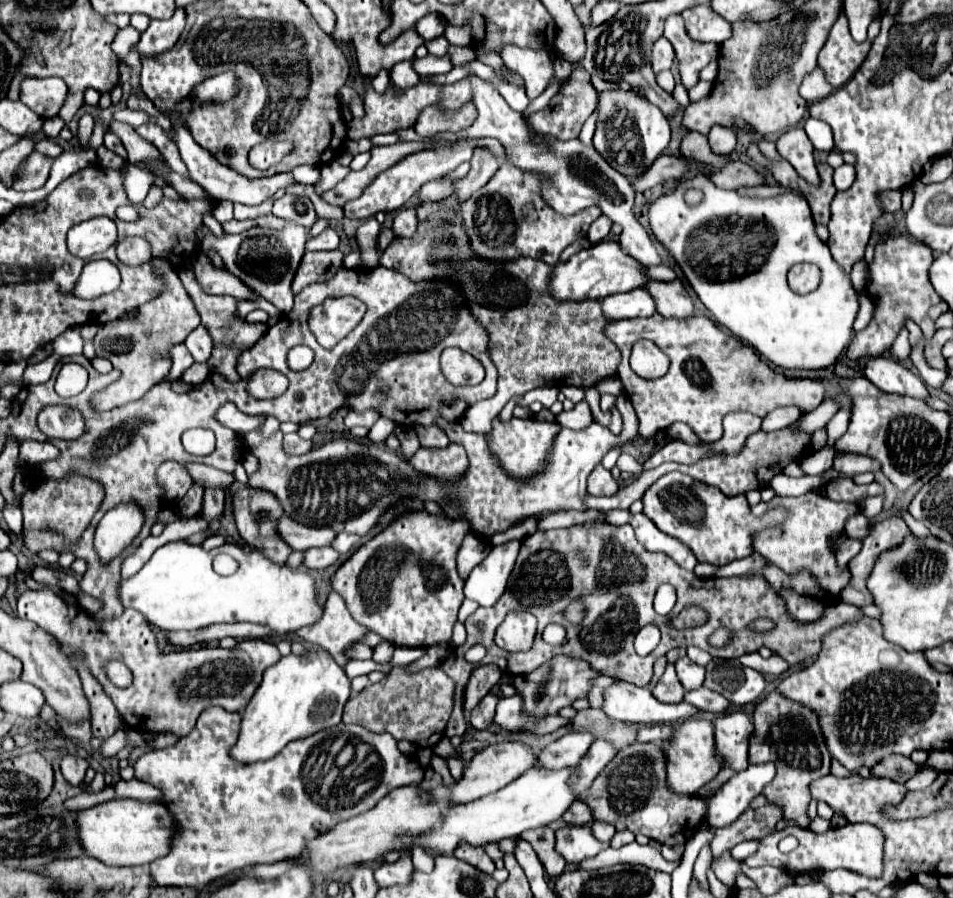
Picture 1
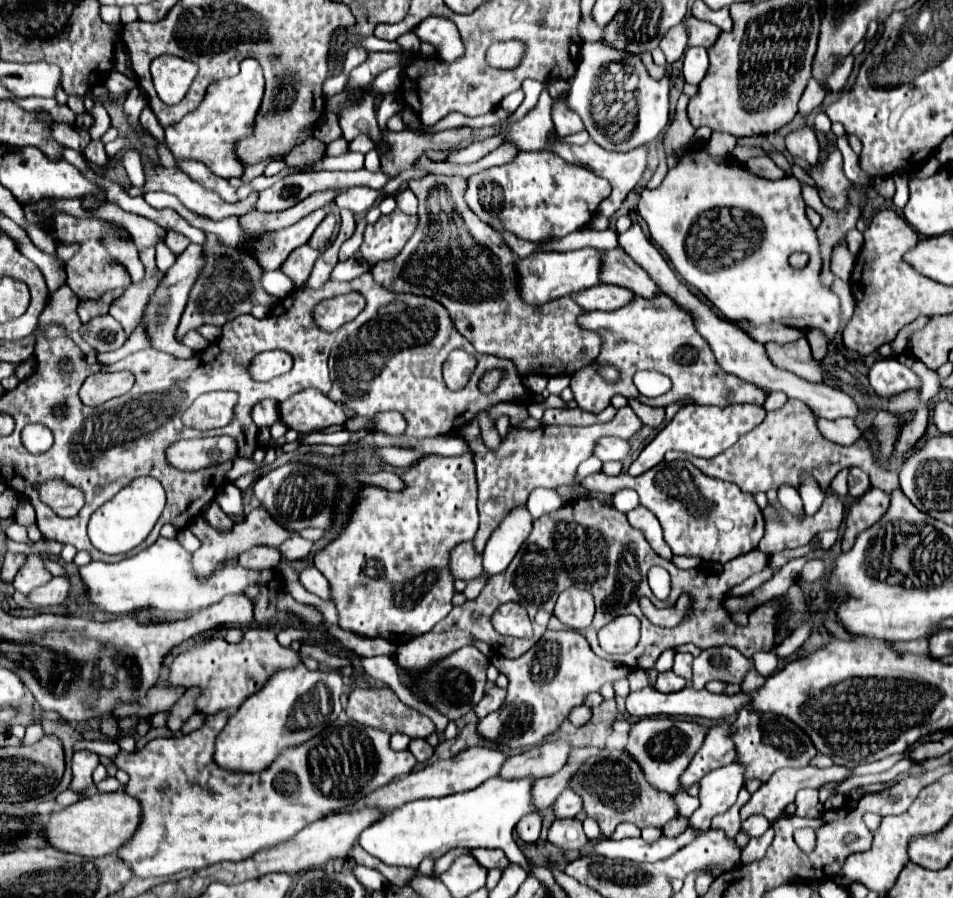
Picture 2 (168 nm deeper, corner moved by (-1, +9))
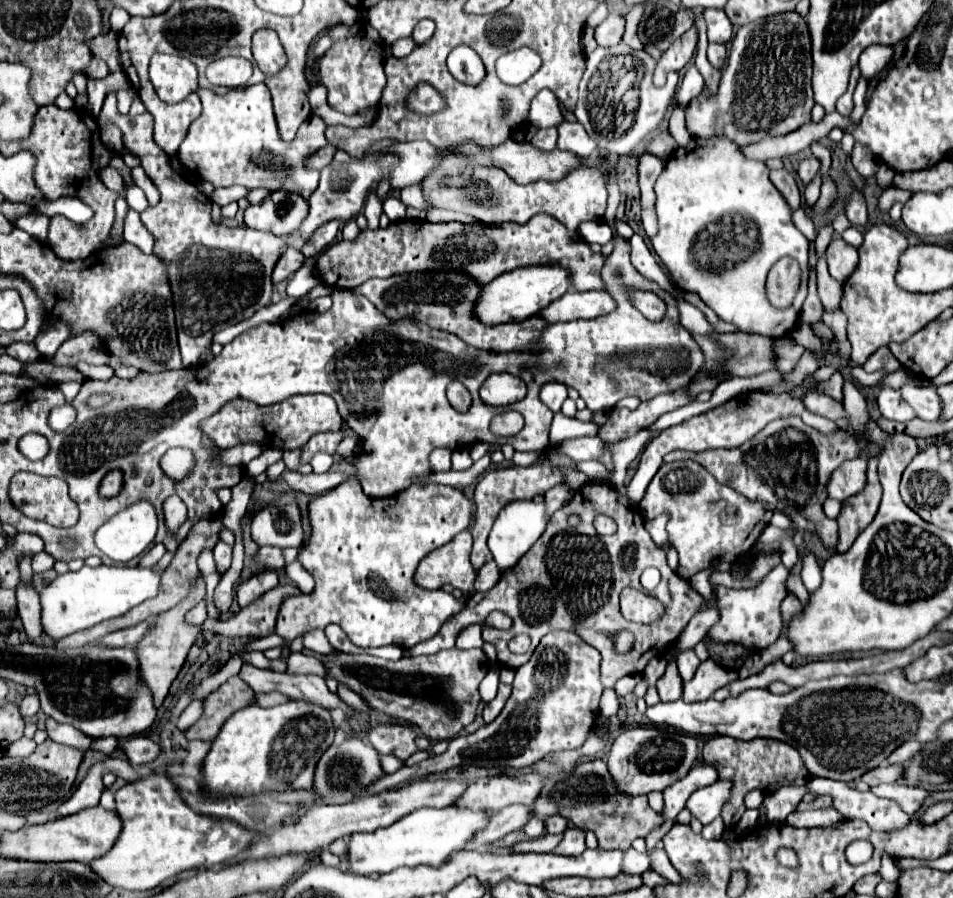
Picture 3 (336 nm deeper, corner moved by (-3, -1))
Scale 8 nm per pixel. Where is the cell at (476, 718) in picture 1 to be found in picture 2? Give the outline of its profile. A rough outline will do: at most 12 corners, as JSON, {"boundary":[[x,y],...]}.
{"boundary":[[491,686],[483,700],[475,706],[477,718],[499,710],[505,702],[505,692]]}

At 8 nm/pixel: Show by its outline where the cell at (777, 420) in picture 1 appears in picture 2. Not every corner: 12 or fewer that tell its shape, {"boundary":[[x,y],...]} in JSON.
{"boundary":[[771,392],[765,400],[765,410],[773,412],[783,408],[787,396]]}

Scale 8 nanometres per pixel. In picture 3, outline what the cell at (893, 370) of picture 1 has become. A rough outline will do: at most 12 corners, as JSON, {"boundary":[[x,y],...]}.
{"boundary":[[883,388],[879,412],[887,420],[909,422],[915,410],[903,402],[899,390]]}

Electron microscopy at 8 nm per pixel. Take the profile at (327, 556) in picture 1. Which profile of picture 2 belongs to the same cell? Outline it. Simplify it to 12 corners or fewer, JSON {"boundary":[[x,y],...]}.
{"boundary":[[295,534],[279,546],[289,560],[301,560],[313,550],[313,540]]}

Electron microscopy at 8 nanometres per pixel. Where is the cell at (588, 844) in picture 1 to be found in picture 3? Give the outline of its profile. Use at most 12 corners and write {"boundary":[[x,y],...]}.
{"boundary":[[567,828],[553,852],[579,856],[585,850],[585,832]]}

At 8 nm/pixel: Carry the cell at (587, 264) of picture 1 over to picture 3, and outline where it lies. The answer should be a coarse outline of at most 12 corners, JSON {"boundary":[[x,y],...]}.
{"boundary":[[559,266],[503,272],[473,316],[521,322],[571,288]]}

